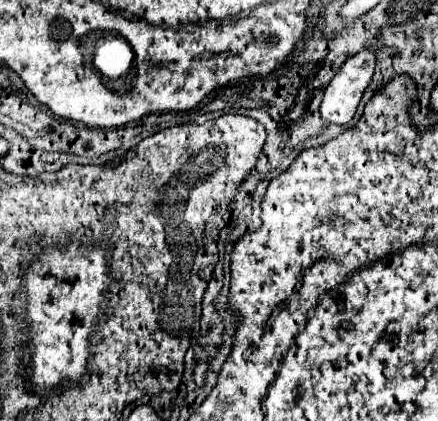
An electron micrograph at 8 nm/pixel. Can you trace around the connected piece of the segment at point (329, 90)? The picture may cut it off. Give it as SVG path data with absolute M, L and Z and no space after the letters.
M362 49L360 53L348 57L342 69L334 75L324 91L320 105L322 119L336 125L346 125L352 121L356 107L372 81L376 67L374 49Z

